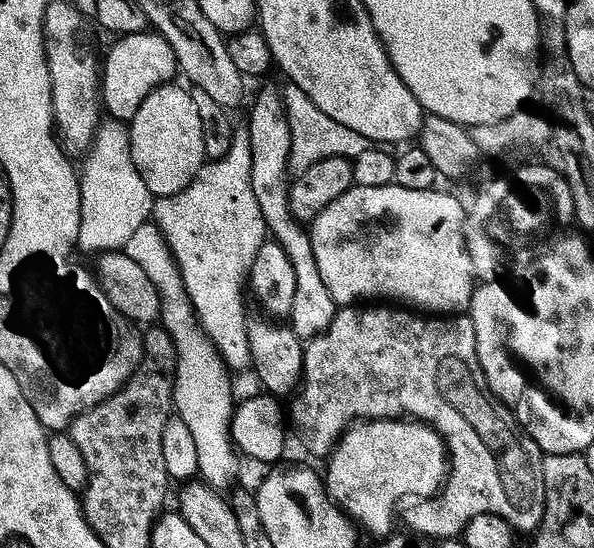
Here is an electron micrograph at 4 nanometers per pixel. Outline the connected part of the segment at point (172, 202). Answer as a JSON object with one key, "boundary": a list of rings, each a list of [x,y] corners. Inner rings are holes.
{"boundary":[[[234,142],[228,158],[221,162],[210,162],[202,167],[193,184],[186,191],[164,196],[153,208],[152,222],[161,230],[165,243],[173,254],[177,268],[181,271],[181,280],[189,302],[203,328],[204,334],[219,348],[226,364],[235,369],[241,362],[246,362],[247,351],[233,338],[237,331],[229,324],[229,319],[221,315],[228,303],[237,303],[246,288],[249,271],[253,268],[259,249],[267,242],[265,219],[261,215],[259,201],[253,198],[253,181],[251,178],[251,160],[249,149],[244,142]]]}

